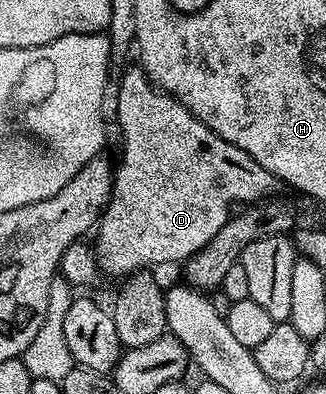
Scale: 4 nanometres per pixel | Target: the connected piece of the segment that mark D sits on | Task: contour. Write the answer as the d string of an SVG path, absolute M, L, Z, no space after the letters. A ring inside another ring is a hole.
M134 68L129 70L119 81L119 98L115 101L115 113L119 116L119 129L123 132L123 154L119 157L119 165L117 161L113 169L115 184L111 187L111 201L107 208L103 210L103 215L99 218L98 226L93 233L93 236L95 236L95 241L93 240L95 262L99 264L100 270L106 276L108 273L111 277L120 276L119 278L136 271L150 270L152 268L150 265L159 265L162 261L186 262L188 257L193 256L197 251L201 251L201 247L205 247L205 243L209 243L209 239L213 239L213 235L217 235L217 231L221 231L221 227L227 222L227 218L232 216L233 208L231 209L231 204L234 201L247 201L243 203L262 202L274 194L271 192L274 191L275 185L277 186L277 178L269 171L265 171L265 167L261 167L261 163L257 163L257 159L245 155L245 151L241 151L241 147L221 139L221 135L217 135L209 126L201 123L201 119L193 116L178 99L172 97L170 93L164 93L159 86L151 82L142 68Z

